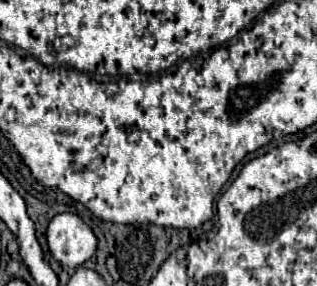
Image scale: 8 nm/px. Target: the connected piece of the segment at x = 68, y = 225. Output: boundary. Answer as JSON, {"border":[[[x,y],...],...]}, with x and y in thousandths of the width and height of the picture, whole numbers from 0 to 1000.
{"border":[[[237,745],[174,752],[148,794],[148,850],[167,899],[211,934],[249,934],[306,878],[293,801]]]}

